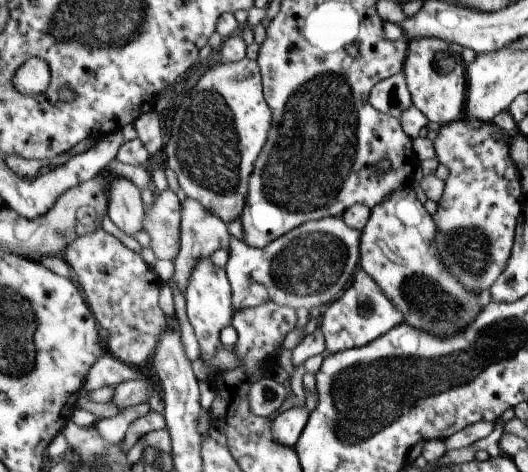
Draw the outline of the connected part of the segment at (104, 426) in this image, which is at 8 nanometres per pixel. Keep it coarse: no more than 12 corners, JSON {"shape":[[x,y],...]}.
{"shape":[[147,403],[129,406],[94,426],[102,440],[118,444],[128,424],[149,411]]}

